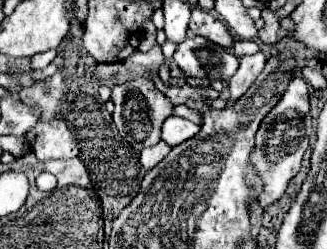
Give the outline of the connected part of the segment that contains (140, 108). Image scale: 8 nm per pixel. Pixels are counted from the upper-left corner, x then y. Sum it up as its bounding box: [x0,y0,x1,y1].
[111,68,173,150]

